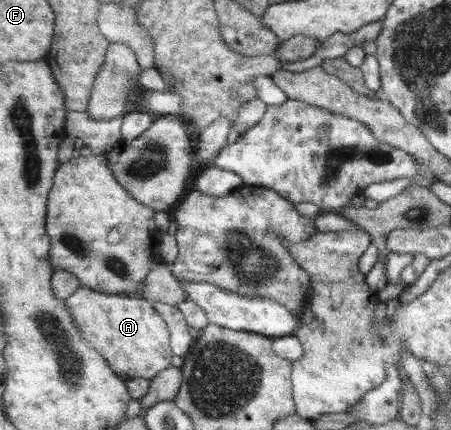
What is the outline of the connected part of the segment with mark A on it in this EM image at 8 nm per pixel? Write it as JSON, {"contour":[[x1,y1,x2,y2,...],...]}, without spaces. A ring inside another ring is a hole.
{"contour":[[78,286,78,289,64,300,64,305,70,317,74,319,76,327,80,329,82,337,90,343,92,349,96,349,102,355,104,361,110,365,110,369,113,369,122,381,126,382,135,377,150,380,157,373,171,366,173,351,170,347,169,331,166,322,162,321,162,316,156,312,152,302,141,297,105,294,86,286]]}

